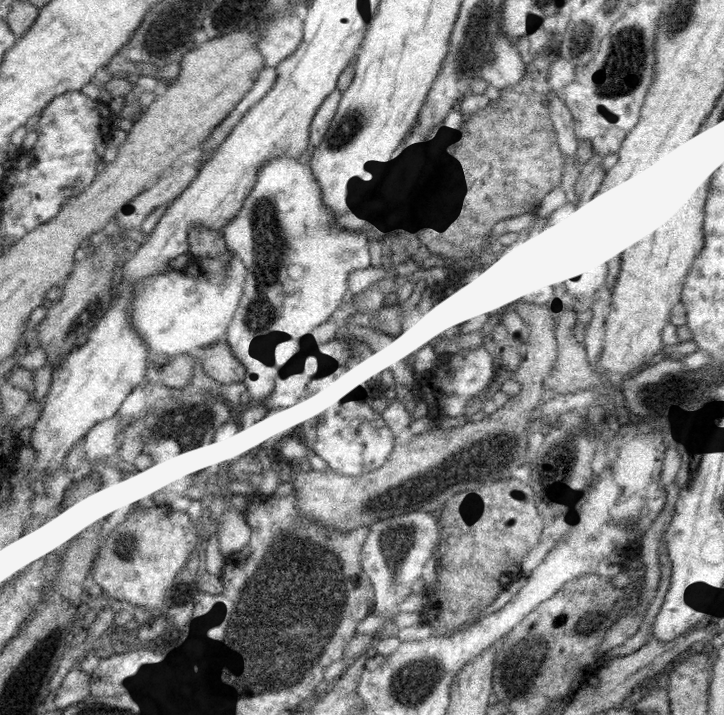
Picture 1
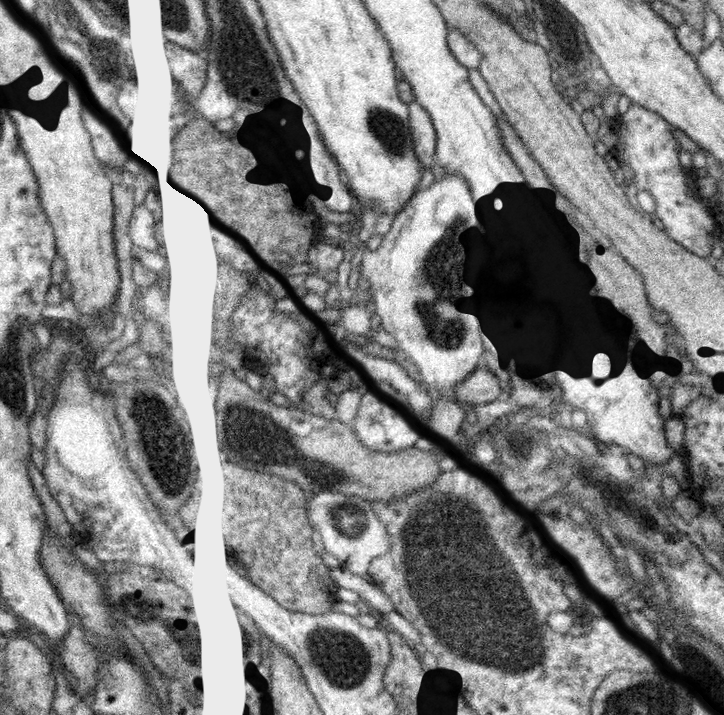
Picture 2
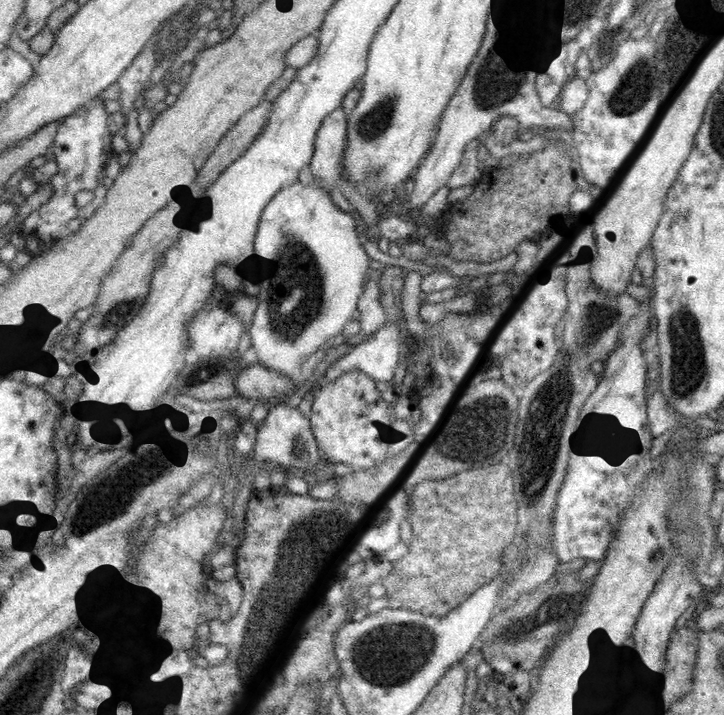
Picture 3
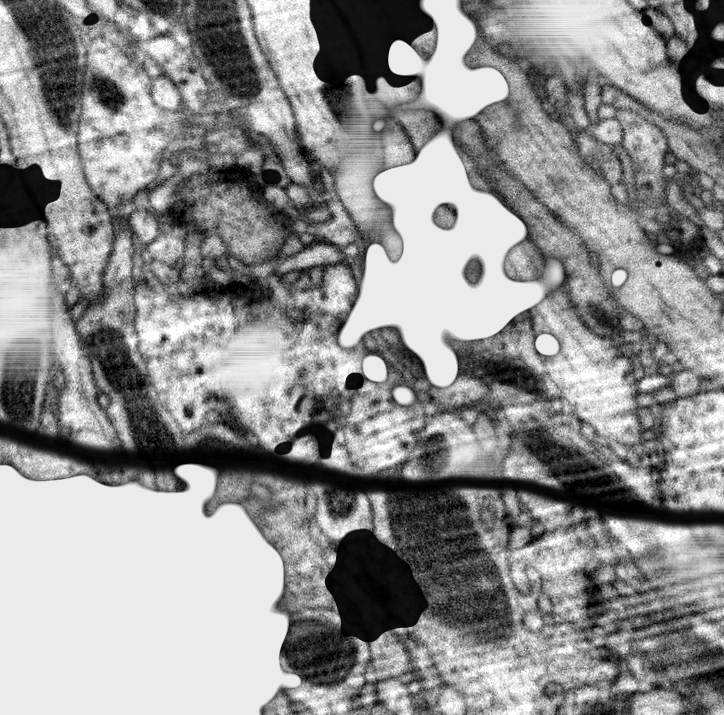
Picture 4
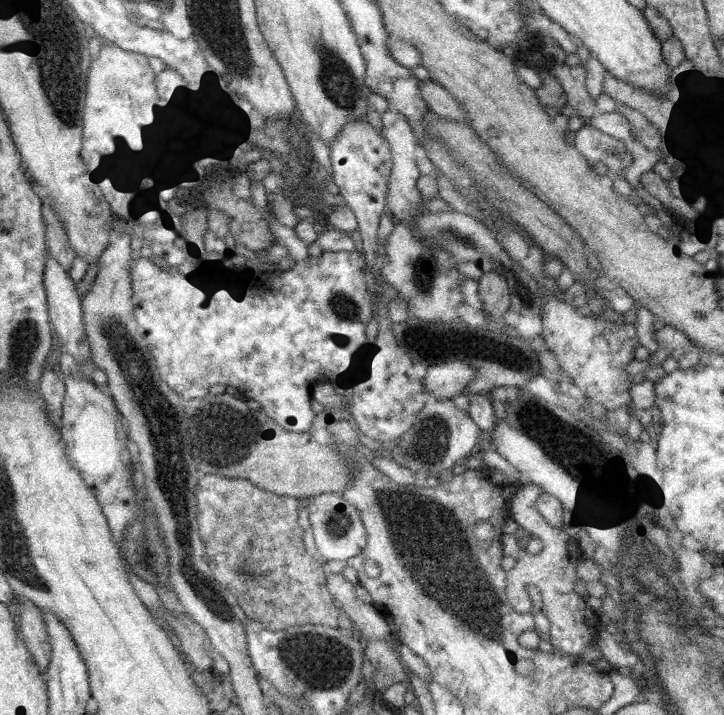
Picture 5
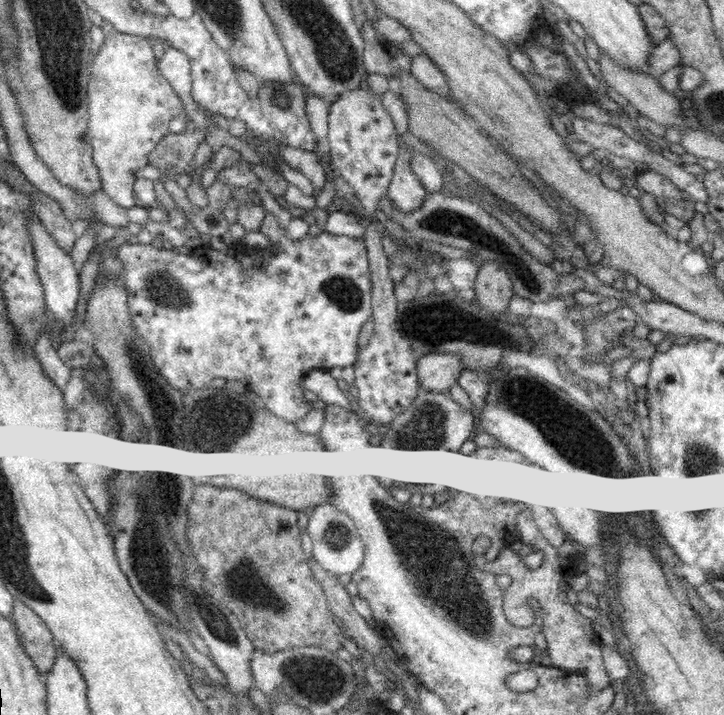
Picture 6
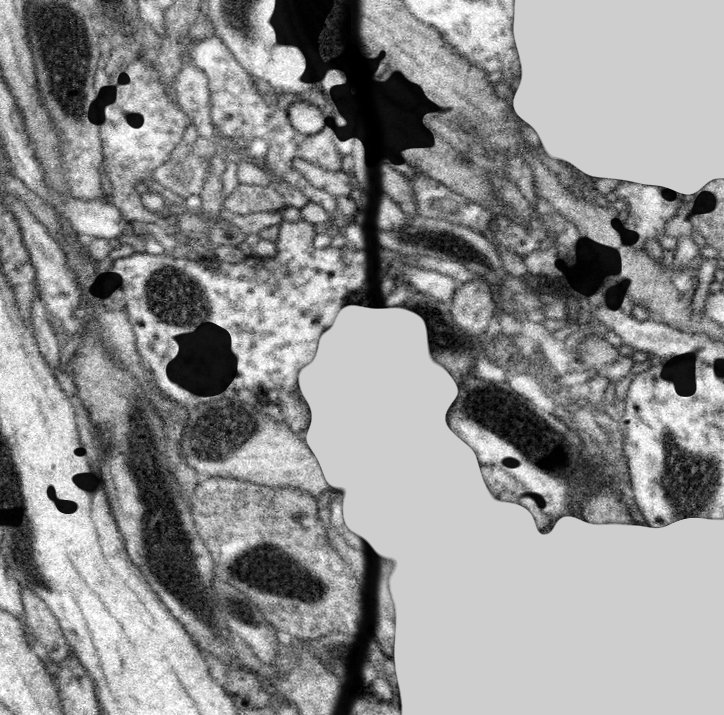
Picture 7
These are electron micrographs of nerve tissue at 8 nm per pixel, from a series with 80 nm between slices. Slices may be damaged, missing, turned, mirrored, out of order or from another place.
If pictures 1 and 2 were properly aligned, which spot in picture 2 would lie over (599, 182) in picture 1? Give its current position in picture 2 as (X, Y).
(110, 188)

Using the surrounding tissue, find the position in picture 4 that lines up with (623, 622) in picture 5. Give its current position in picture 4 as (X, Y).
(626, 606)

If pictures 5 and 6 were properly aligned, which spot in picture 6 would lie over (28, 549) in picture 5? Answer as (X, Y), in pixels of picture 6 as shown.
(27, 559)

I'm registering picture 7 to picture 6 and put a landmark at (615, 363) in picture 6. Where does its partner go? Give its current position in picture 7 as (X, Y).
(599, 382)

